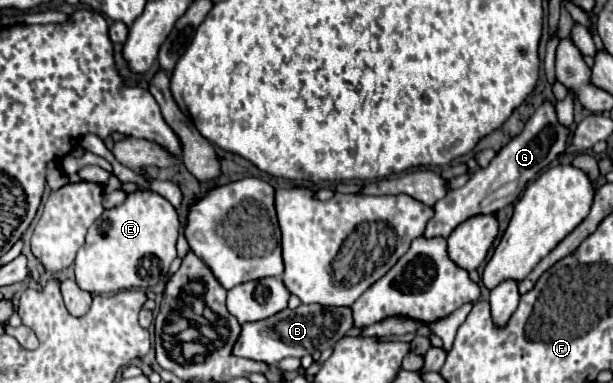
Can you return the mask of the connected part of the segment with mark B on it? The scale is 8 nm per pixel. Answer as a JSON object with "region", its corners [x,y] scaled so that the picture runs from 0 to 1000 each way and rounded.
{"region":[[[488,796],[485,807],[462,807],[445,828],[416,843],[396,843],[393,875],[380,901],[380,927],[429,943],[436,953],[452,953],[465,932],[511,927],[514,916],[530,916],[543,906],[573,859],[573,807],[569,802],[524,802],[524,796]]]}

